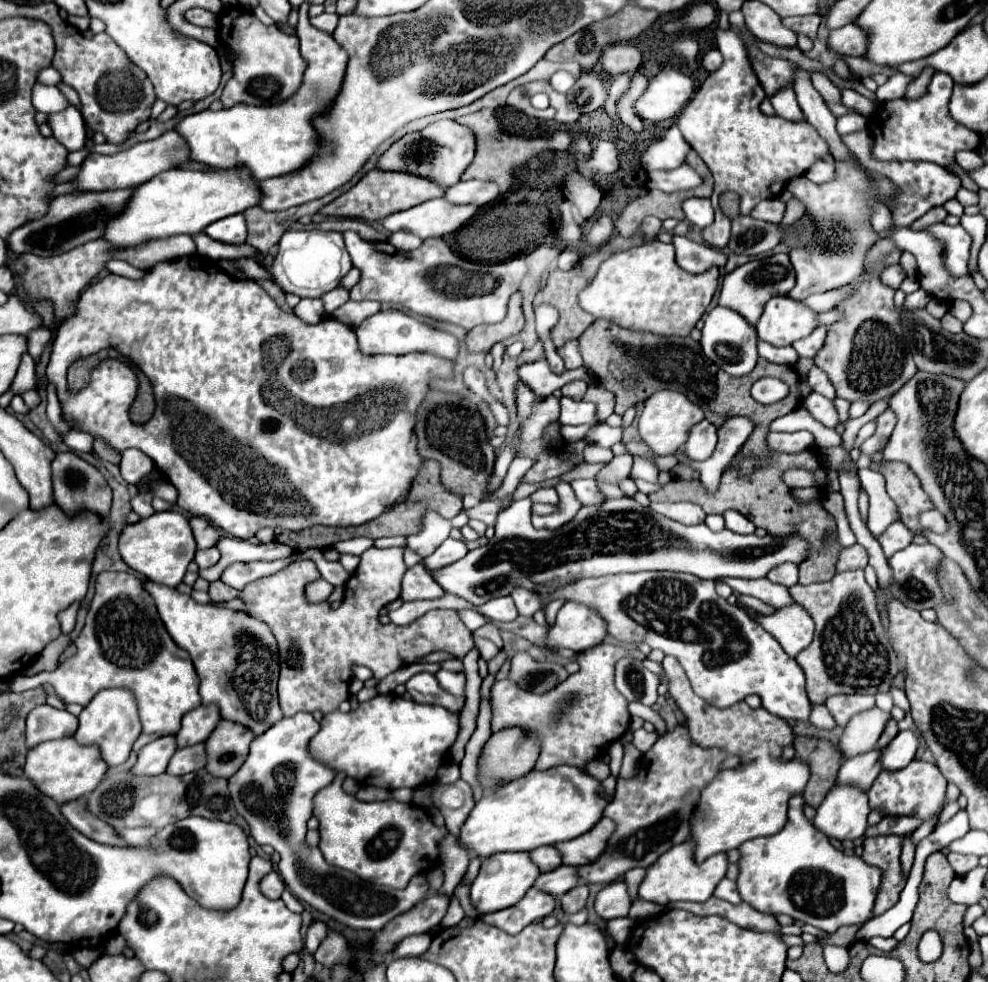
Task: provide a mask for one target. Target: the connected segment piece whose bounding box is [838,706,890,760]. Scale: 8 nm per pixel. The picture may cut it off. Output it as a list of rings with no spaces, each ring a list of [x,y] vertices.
[[[876,706],[872,710],[856,714],[846,724],[846,728],[838,740],[838,750],[840,750],[842,758],[848,760],[852,756],[874,750],[876,740],[880,738],[888,718],[890,718],[890,712],[882,712]]]

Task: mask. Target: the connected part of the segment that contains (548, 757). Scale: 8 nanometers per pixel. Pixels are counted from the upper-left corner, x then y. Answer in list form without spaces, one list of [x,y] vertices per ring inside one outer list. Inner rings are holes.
[[[600,642],[580,652],[576,658],[580,670],[576,674],[570,674],[564,682],[560,682],[546,694],[526,692],[516,684],[510,684],[508,680],[498,680],[492,686],[490,694],[492,732],[518,726],[526,736],[536,738],[540,754],[534,770],[546,770],[560,764],[586,770],[586,764],[602,756],[602,750],[610,742],[622,738],[630,726],[628,702],[614,688],[614,666],[624,656],[644,660],[644,654],[640,650],[628,650],[622,646]]]

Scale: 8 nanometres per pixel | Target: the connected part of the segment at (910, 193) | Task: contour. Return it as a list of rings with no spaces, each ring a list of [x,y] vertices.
[[[866,128],[860,130],[860,132],[846,134],[842,140],[848,144],[850,152],[862,162],[862,166],[866,170],[884,174],[884,176],[888,176],[896,184],[898,202],[896,202],[896,206],[892,210],[892,216],[894,216],[896,224],[910,226],[914,220],[924,216],[930,208],[942,206],[946,200],[952,200],[956,196],[956,192],[962,188],[962,180],[956,174],[948,172],[946,168],[942,168],[942,166],[938,166],[934,162],[884,162],[884,160],[876,160],[872,156],[874,138],[872,138],[872,134]]]

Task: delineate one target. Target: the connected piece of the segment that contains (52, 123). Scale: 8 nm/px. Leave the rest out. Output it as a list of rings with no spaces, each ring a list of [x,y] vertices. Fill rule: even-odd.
[[[68,106],[62,112],[48,114],[48,126],[54,132],[54,138],[66,148],[66,150],[82,150],[86,132],[84,122],[80,116],[80,110],[76,106]]]

